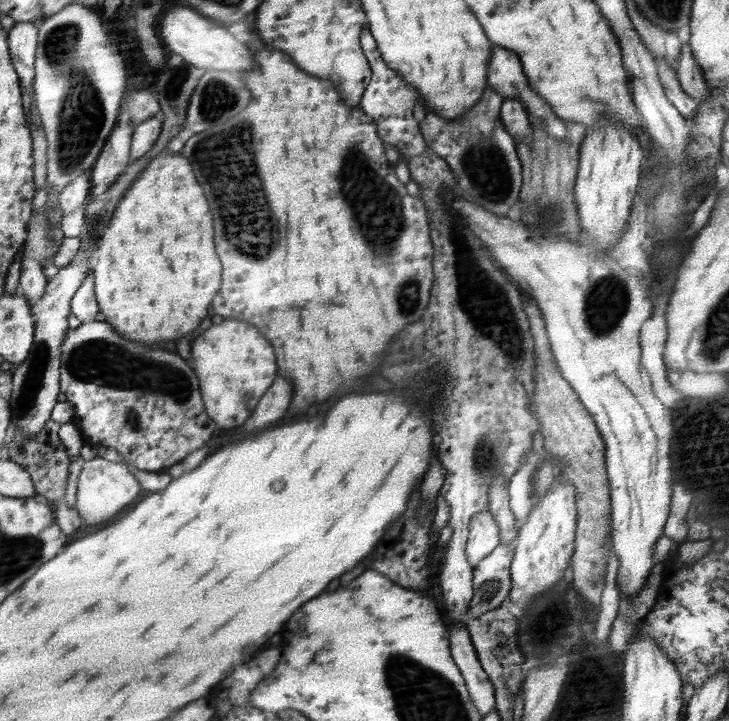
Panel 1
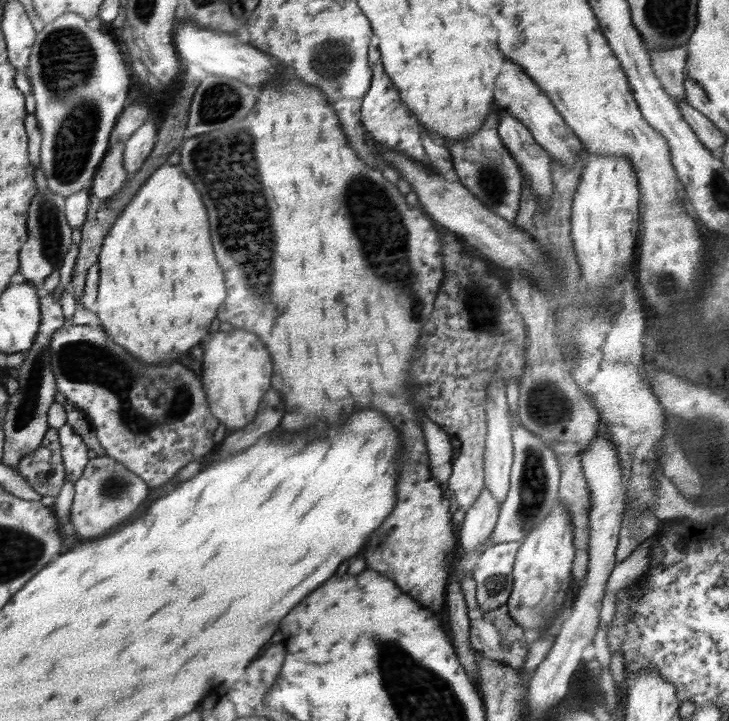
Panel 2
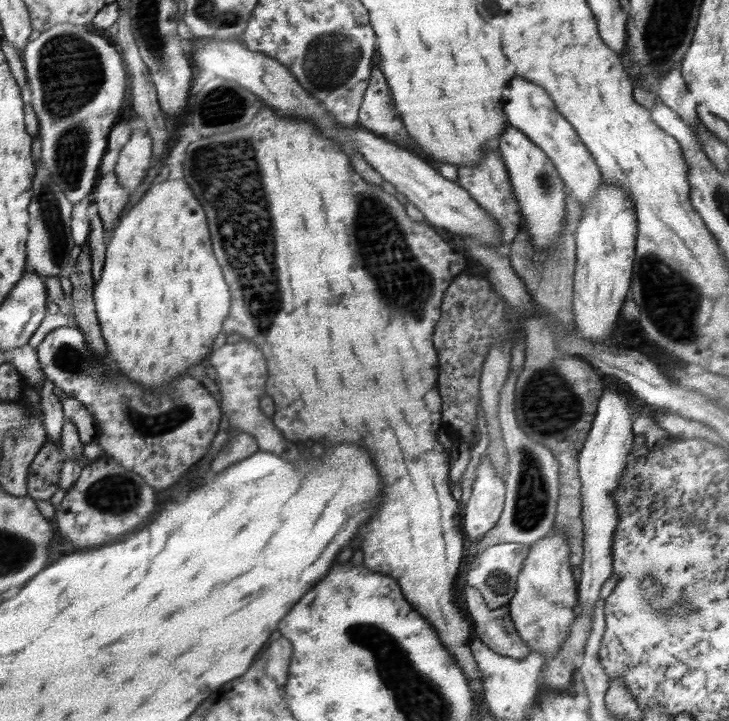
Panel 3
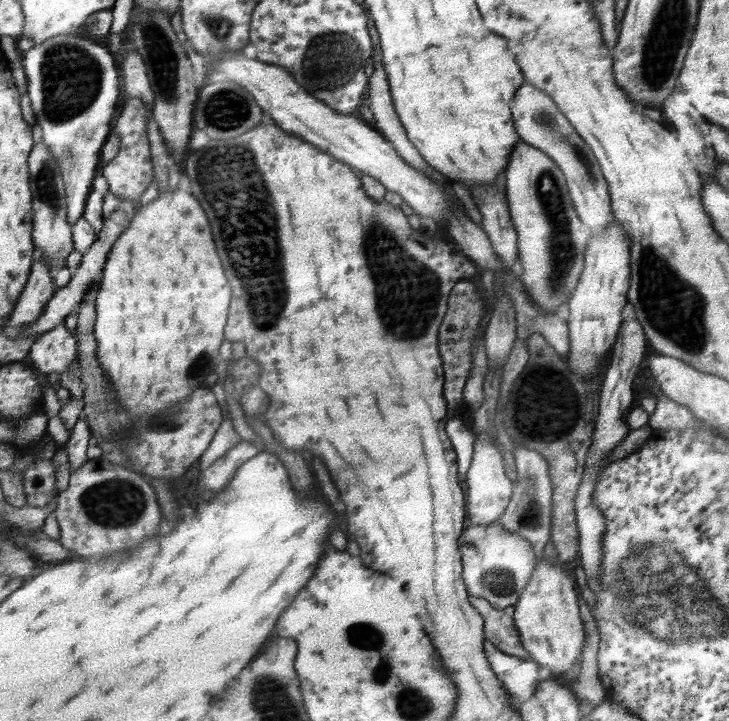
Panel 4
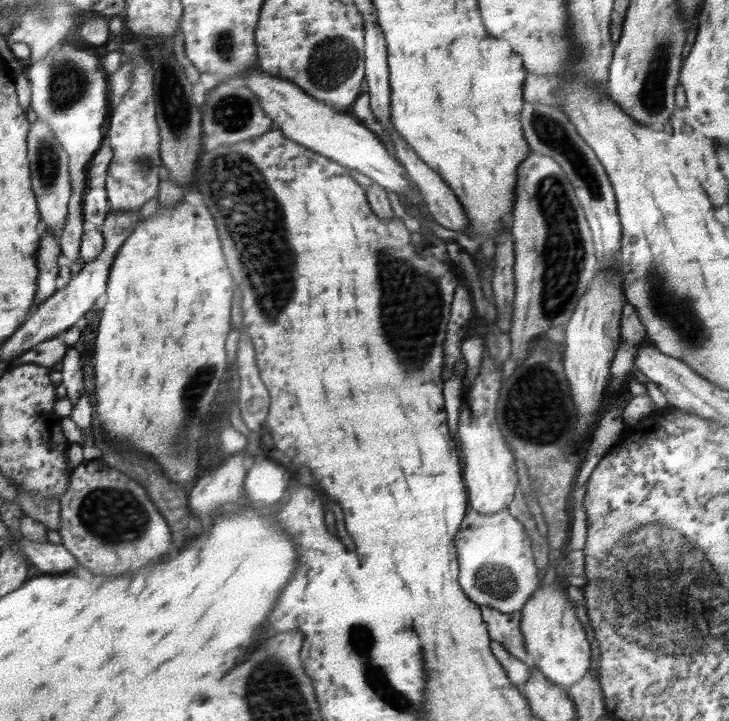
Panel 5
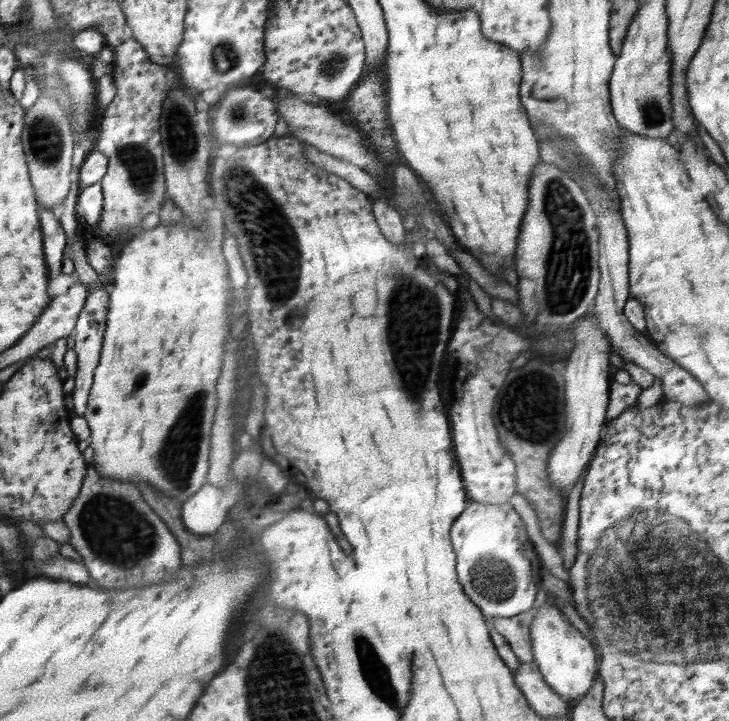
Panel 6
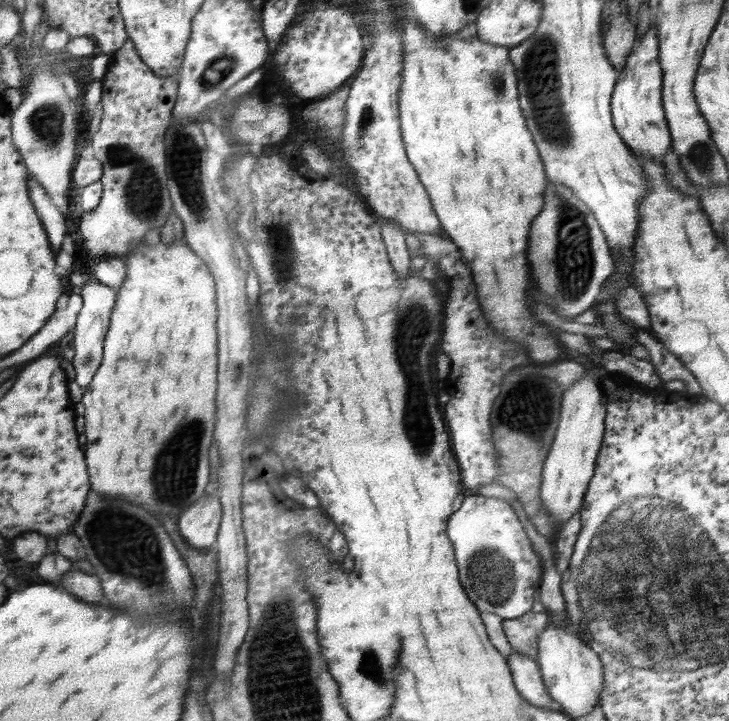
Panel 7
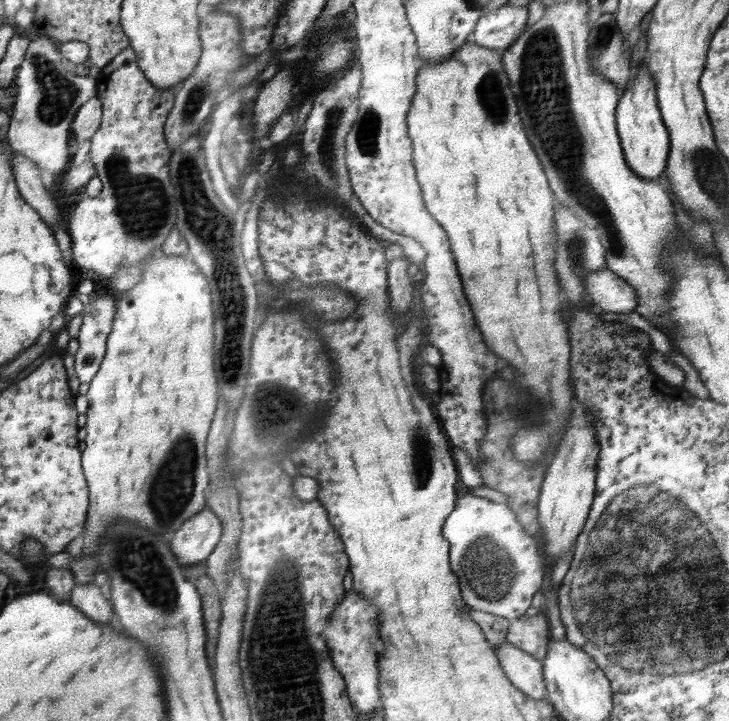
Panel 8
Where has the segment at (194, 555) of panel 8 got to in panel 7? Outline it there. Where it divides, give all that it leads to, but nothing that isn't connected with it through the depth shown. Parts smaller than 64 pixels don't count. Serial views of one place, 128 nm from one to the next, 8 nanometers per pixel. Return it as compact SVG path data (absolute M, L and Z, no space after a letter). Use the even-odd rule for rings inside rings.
M206 494L184 511L175 524L192 547L206 549L218 540L222 520L223 508L219 497Z

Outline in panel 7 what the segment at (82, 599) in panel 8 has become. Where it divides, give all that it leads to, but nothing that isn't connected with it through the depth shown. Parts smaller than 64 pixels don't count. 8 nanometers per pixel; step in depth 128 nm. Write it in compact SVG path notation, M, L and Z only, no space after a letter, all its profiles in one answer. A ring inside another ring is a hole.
M72 568L64 573L58 586L78 598L84 598L84 602L100 602L104 596L99 577L80 571L78 568Z

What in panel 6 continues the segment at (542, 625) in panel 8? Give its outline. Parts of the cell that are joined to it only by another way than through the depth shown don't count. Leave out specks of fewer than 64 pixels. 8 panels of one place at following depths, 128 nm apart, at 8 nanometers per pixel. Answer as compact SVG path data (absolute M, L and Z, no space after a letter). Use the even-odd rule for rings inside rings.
M527 610L526 613L517 614L515 617L491 616L487 618L492 622L491 627L494 627L498 634L502 634L506 638L513 654L521 663L534 661L531 652L530 625L534 621L535 614L536 610Z

